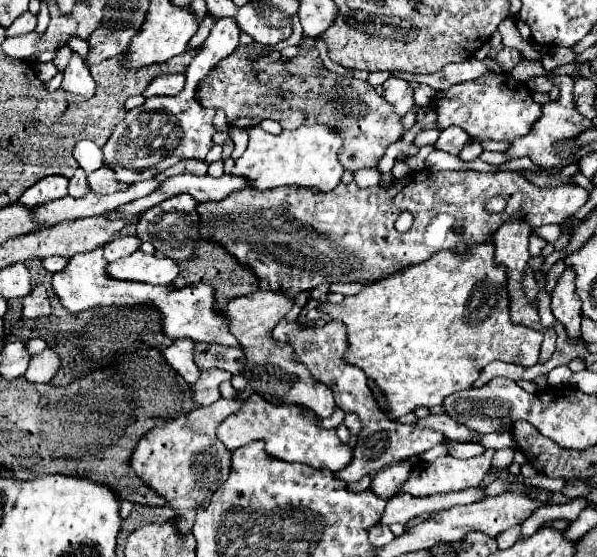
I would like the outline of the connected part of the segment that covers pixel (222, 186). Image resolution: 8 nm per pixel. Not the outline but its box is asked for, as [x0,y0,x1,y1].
[118,174,252,216]

